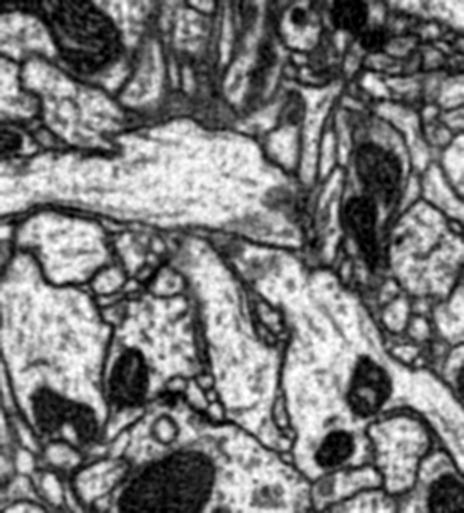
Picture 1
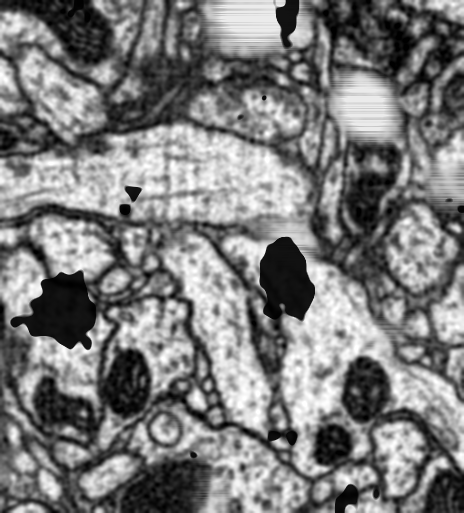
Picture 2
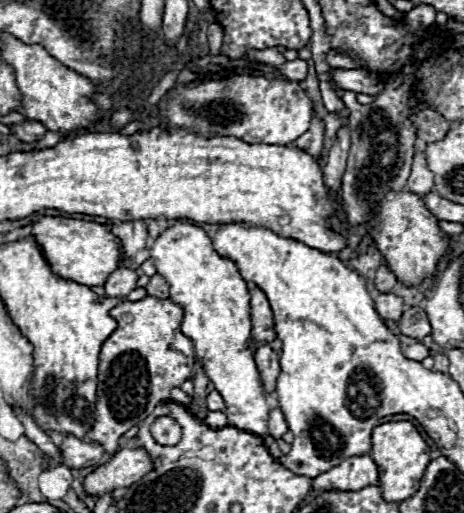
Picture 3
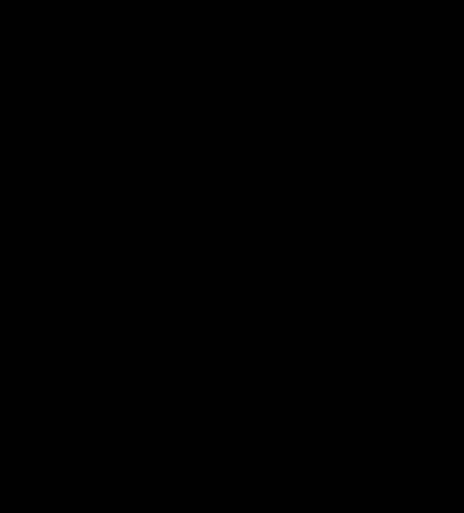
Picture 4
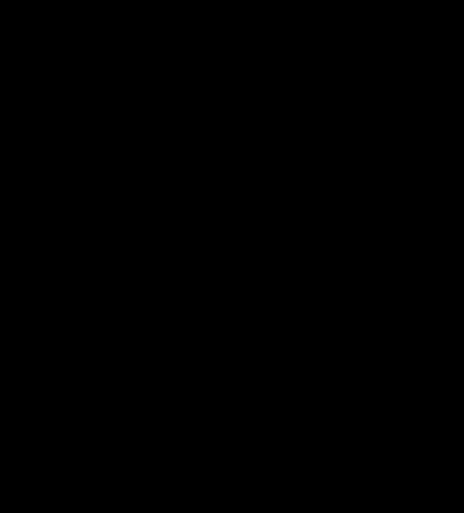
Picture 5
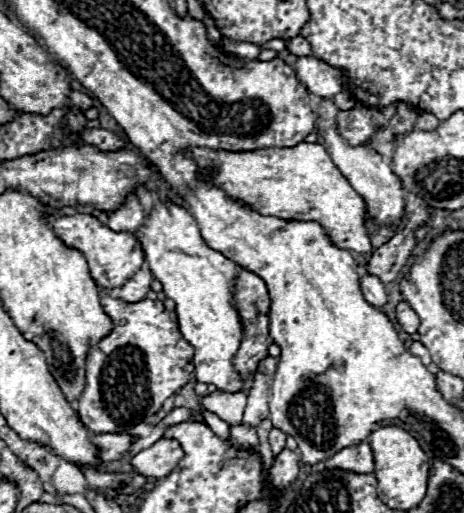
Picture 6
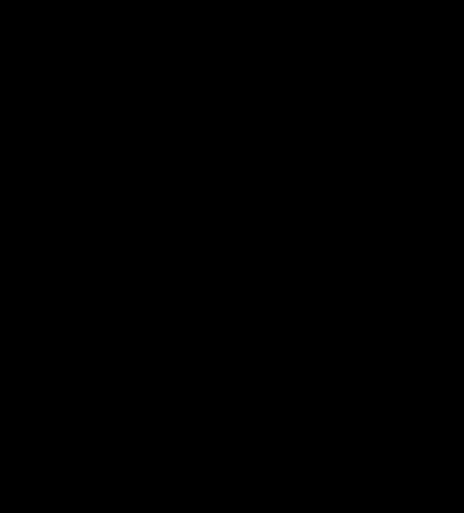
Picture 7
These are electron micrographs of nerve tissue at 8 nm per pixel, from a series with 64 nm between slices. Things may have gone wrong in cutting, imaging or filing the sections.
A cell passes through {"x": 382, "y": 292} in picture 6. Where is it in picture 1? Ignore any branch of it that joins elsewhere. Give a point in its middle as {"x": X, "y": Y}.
{"x": 396, "y": 315}

